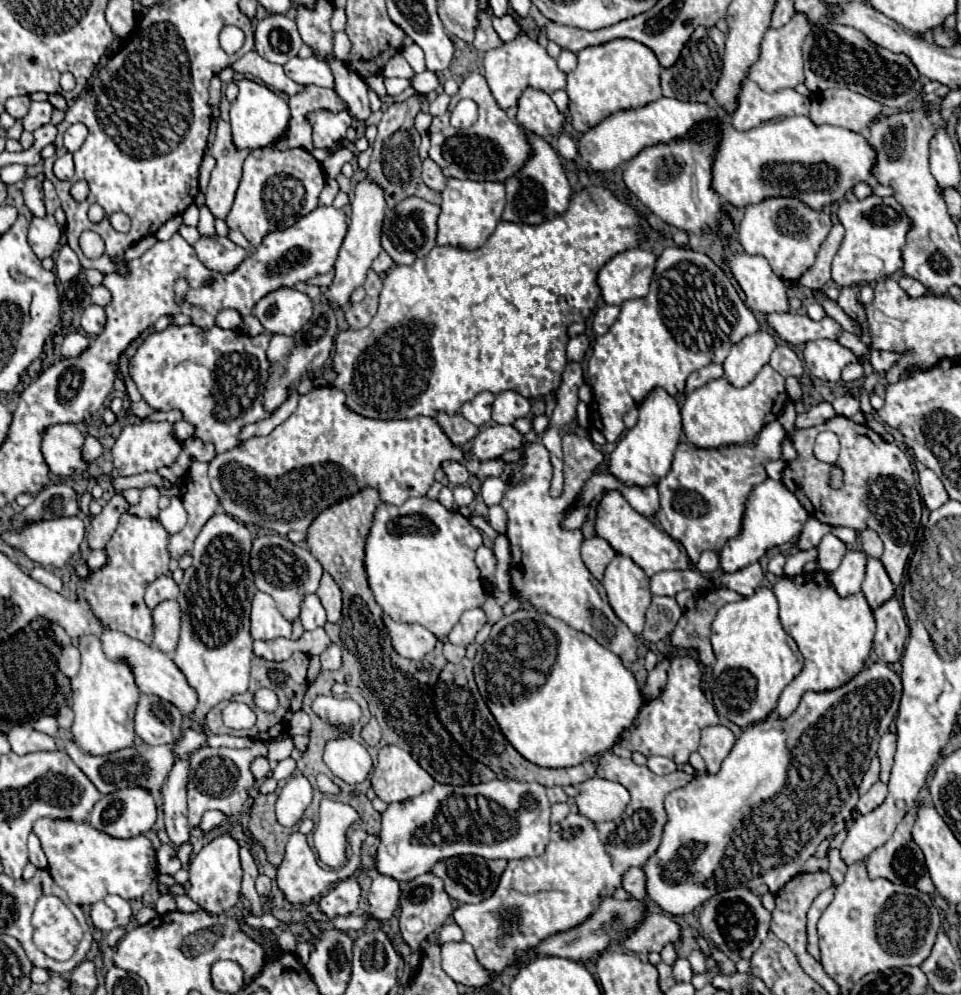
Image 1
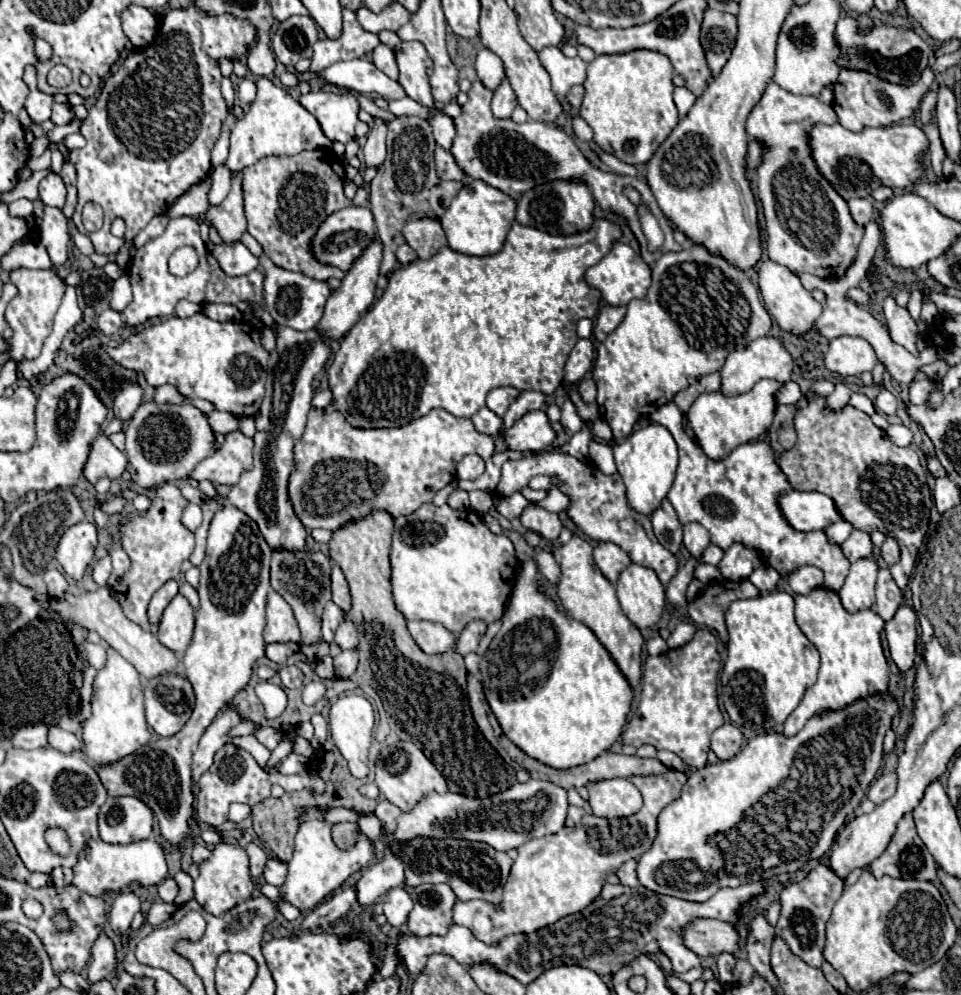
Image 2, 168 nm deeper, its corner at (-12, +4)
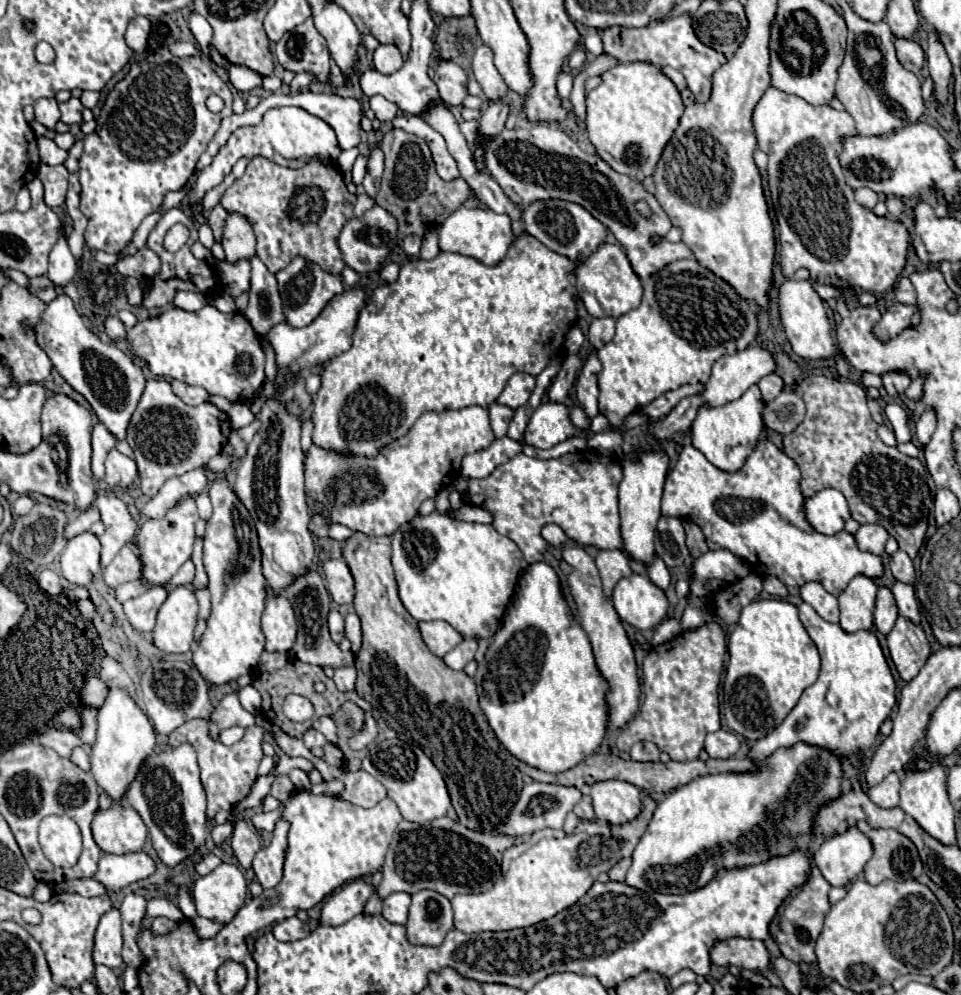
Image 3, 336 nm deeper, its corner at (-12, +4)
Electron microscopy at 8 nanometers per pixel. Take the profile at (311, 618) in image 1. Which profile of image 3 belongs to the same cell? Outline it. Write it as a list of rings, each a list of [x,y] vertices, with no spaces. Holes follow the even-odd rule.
[[[330,610],[330,614],[328,614],[328,626],[330,626],[332,640],[336,644],[340,644],[342,638],[344,638],[344,618],[342,618],[342,614],[338,610]]]

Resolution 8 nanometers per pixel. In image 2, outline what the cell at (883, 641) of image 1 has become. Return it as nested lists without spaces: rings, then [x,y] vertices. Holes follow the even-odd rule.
[[[902,604],[892,620],[886,622],[886,640],[890,646],[890,656],[900,670],[908,670],[914,666],[916,658],[916,612]]]

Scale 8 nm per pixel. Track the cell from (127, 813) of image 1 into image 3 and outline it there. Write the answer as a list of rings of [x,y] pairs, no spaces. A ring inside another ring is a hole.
[[[114,804],[110,810],[96,814],[92,820],[92,836],[102,852],[128,854],[144,846],[148,832],[134,808]]]

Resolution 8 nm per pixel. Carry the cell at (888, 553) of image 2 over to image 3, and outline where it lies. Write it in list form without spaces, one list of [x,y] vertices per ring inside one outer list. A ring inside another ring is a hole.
[[[898,550],[896,554],[890,556],[890,572],[894,574],[896,580],[904,582],[904,584],[914,584],[916,580],[916,570],[914,570],[914,562],[910,560],[908,554],[904,554],[902,550]]]

